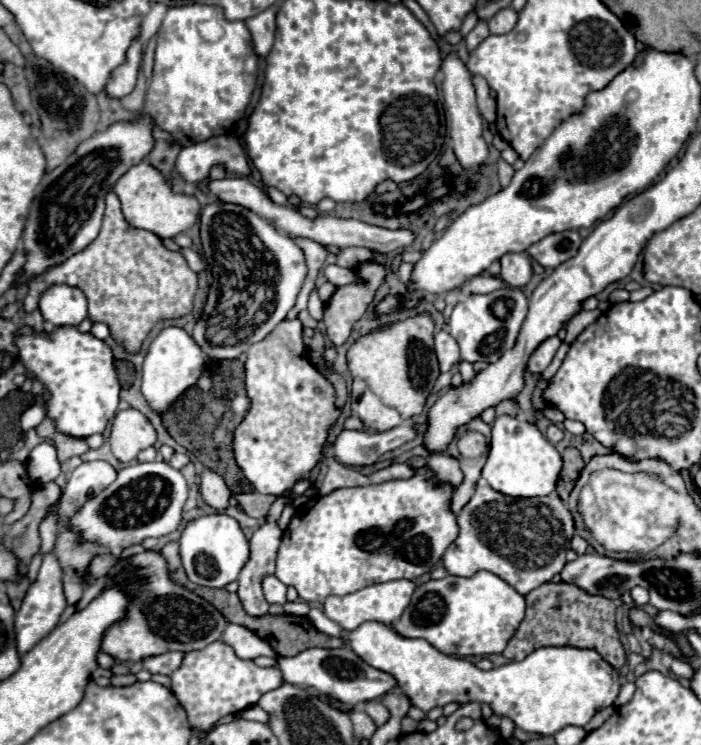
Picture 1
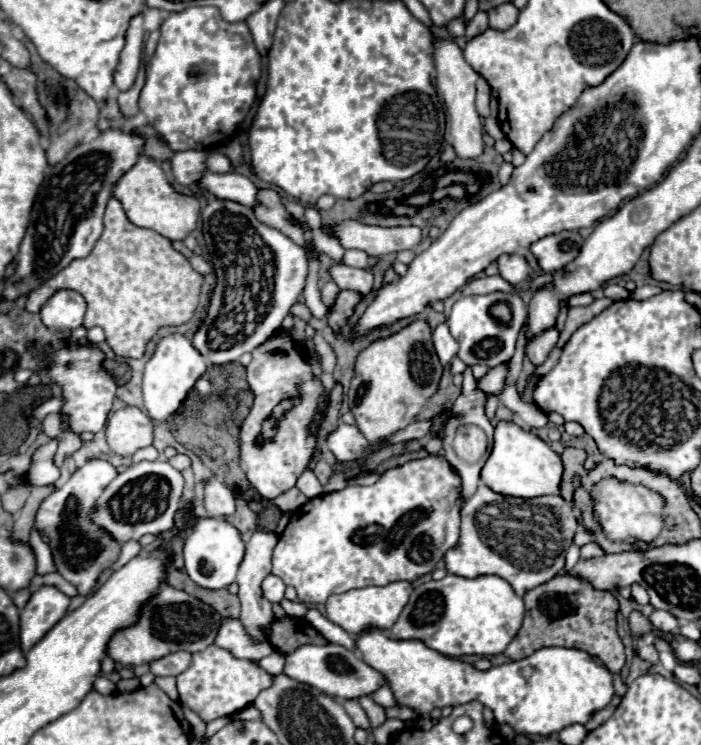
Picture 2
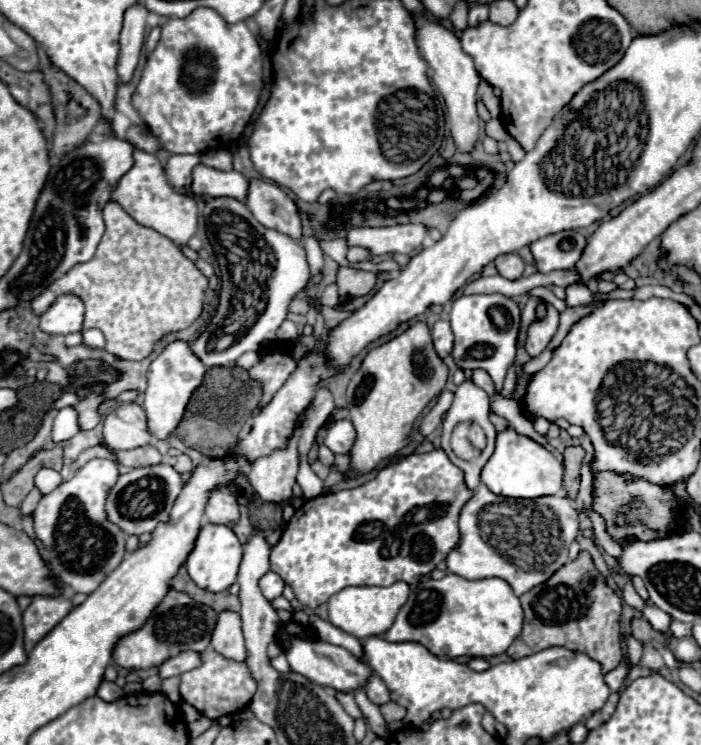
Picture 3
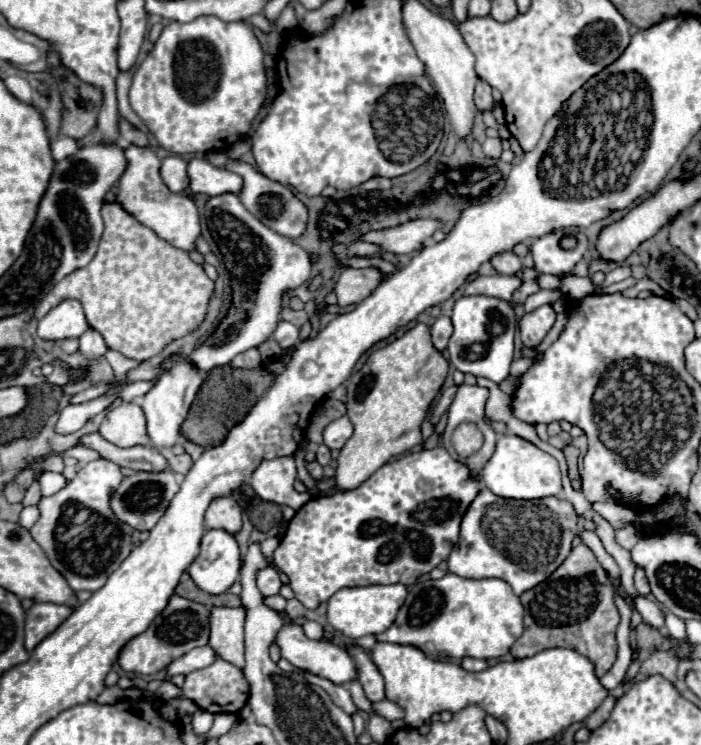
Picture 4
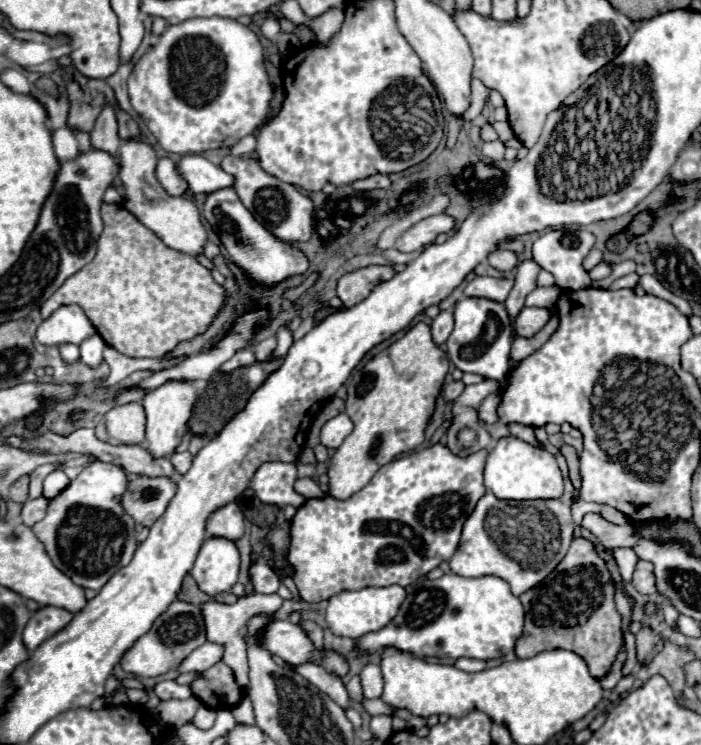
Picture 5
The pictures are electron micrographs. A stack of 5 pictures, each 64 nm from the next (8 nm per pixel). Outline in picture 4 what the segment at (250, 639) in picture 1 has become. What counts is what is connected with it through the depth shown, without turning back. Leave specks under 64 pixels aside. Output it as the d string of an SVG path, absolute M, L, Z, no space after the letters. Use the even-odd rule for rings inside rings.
M244 606L210 608L210 646L218 656L244 670Z

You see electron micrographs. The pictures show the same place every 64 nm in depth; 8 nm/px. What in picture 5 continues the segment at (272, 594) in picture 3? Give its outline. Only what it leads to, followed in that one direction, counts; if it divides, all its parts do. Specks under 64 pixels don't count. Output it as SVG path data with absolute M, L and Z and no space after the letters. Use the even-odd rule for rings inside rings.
M264 560L254 562L250 566L250 570L248 570L248 576L250 576L252 588L256 592L260 592L260 594L274 594L278 590L278 586L280 586L278 576L274 574L274 570Z

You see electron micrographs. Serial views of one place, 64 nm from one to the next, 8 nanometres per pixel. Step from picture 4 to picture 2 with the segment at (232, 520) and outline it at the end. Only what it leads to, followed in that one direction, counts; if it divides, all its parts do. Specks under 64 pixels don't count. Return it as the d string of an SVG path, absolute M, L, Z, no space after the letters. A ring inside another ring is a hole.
M210 478L204 486L204 510L208 518L228 518L234 514L234 494L216 478Z

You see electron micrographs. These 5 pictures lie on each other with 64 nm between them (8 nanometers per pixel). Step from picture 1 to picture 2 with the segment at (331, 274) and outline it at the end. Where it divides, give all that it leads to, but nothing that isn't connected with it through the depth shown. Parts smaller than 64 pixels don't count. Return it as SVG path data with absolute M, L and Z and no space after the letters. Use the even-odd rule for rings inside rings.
M336 264L330 268L330 274L340 290L354 290L354 292L366 296L374 286L374 274L370 270Z

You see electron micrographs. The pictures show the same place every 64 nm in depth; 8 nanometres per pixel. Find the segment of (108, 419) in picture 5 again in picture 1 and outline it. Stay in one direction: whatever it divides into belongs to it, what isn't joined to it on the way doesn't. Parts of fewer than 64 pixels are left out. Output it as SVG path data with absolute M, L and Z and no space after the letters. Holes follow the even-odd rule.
M134 408L120 410L112 420L108 442L110 442L112 454L118 460L130 462L130 460L136 460L140 450L154 446L156 430L140 410L134 410Z

